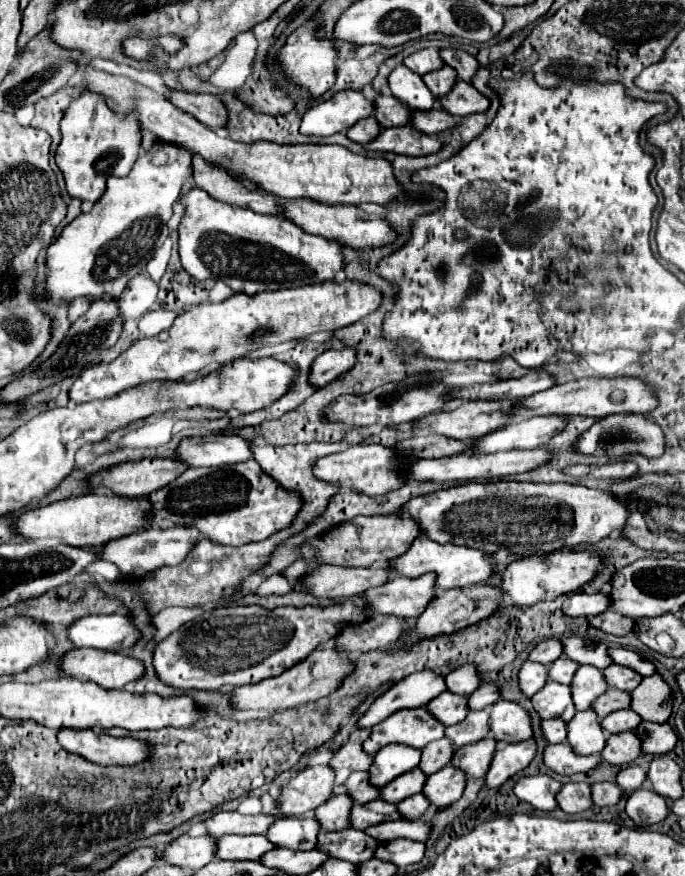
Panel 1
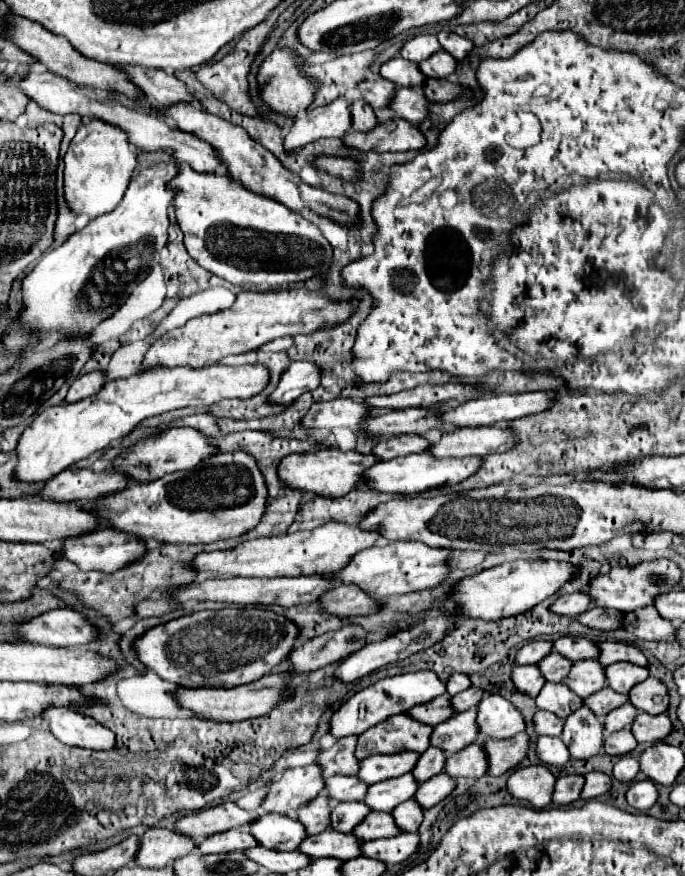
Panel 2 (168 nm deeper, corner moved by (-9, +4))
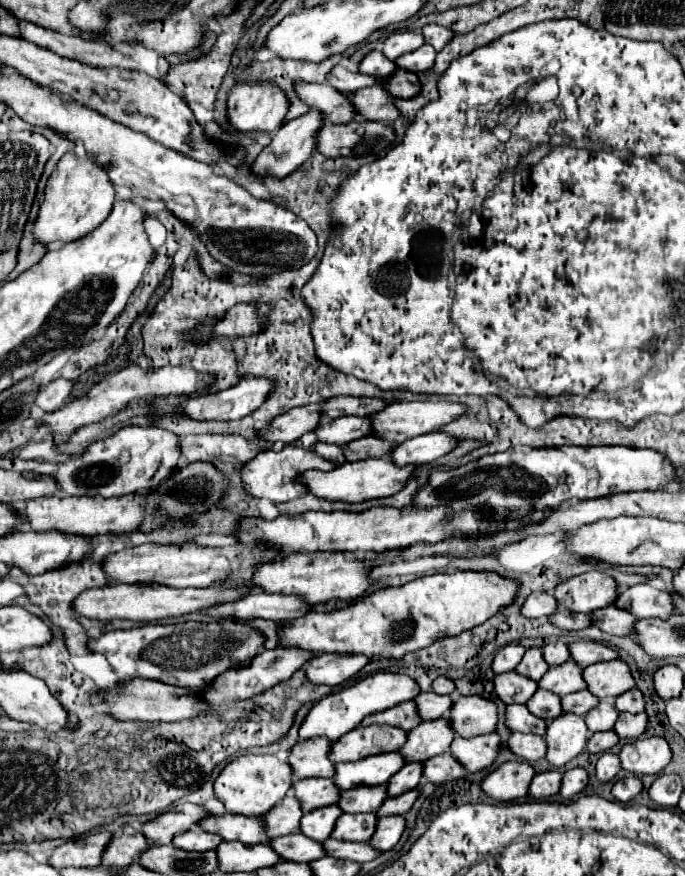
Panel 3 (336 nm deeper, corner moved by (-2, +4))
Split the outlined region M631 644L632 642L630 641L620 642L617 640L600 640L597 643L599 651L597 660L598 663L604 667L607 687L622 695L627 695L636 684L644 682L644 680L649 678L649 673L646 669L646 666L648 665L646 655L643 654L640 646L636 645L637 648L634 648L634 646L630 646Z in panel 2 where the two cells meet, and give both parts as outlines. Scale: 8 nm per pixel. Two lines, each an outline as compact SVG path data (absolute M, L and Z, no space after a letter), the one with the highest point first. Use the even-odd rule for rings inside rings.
M598 641L598 663L600 663L602 667L605 667L616 662L625 661L637 664L637 666L646 667L648 665L648 659L646 658L646 655L643 654L642 648L638 645L636 645L637 648L634 648L634 646L630 646L631 644L632 642L630 641Z
M625 661L605 666L604 675L607 687L622 695L627 695L636 684L649 678L646 667Z

